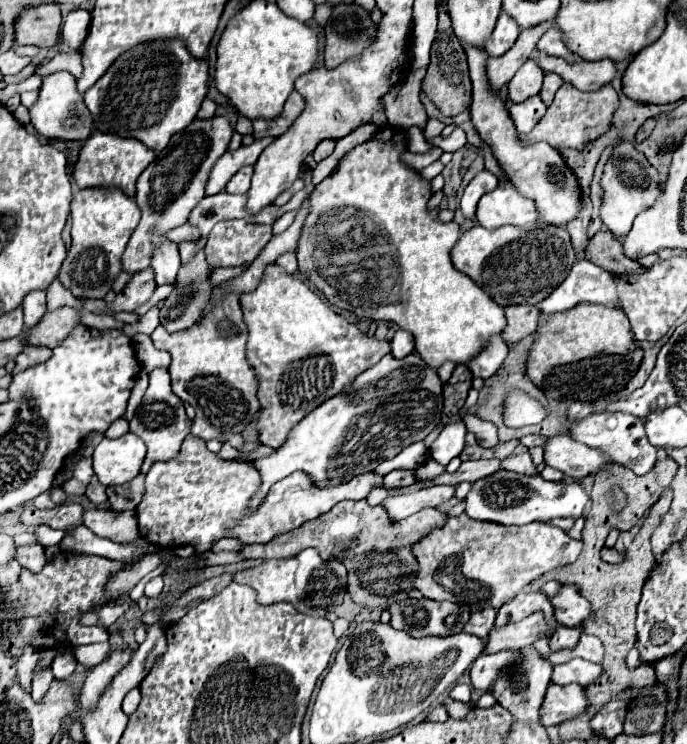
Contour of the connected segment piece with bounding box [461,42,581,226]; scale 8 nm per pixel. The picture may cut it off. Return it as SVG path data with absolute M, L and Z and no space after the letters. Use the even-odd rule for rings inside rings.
M461 42L467 54L467 64L469 64L469 74L473 82L473 102L471 102L471 120L481 136L481 140L493 150L497 162L505 170L507 178L511 184L527 198L535 200L535 206L539 214L543 216L545 222L565 226L575 214L581 210L581 192L579 192L579 182L575 174L567 168L565 160L561 154L551 148L547 142L537 142L531 146L521 144L519 134L515 132L515 124L511 124L511 116L507 116L507 106L505 100L491 92L487 88L487 72L483 72L483 64L487 64L489 54L483 48L467 48L467 44Z

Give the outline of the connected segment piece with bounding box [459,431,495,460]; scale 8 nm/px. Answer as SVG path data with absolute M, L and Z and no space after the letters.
M471 432L466 433L466 445L463 452L459 454L461 460L483 460L483 458L495 458L495 450L485 450L475 442L475 435Z

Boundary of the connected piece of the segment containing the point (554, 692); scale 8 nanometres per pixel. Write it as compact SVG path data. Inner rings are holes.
M549 684L547 696L543 700L543 708L539 710L539 716L543 720L543 726L555 726L571 716L577 716L585 710L587 698L585 698L585 688L579 684L571 686L557 686Z

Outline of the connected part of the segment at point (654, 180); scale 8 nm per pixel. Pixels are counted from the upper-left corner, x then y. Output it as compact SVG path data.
M625 140L613 148L613 154L605 164L605 176L601 176L599 184L603 190L603 204L599 216L617 238L627 236L627 230L631 230L631 222L635 220L635 216L647 210L661 194L657 170L647 162L643 152L635 150L635 146Z

